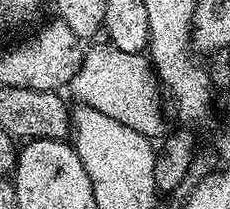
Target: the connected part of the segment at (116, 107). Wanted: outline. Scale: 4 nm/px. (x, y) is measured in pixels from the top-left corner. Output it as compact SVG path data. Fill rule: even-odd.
M111 45L88 48L83 55L80 72L70 82L69 91L80 105L95 108L147 138L158 139L166 131L159 98L161 94L144 53L128 54Z

